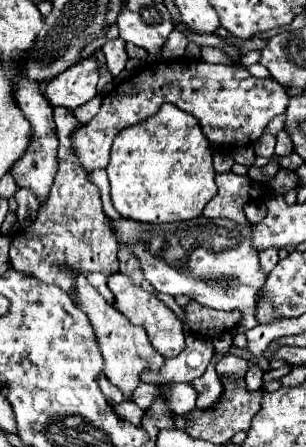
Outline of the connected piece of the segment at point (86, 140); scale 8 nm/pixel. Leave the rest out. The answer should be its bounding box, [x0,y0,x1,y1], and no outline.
[72,58,288,172]

